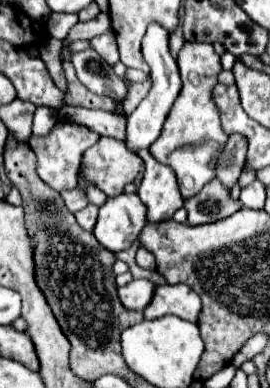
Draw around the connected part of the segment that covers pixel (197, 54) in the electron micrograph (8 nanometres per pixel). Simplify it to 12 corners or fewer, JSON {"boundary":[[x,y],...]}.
{"boundary":[[211,43],[177,55],[183,89],[149,147],[183,199],[215,177],[227,143],[211,97]]}

